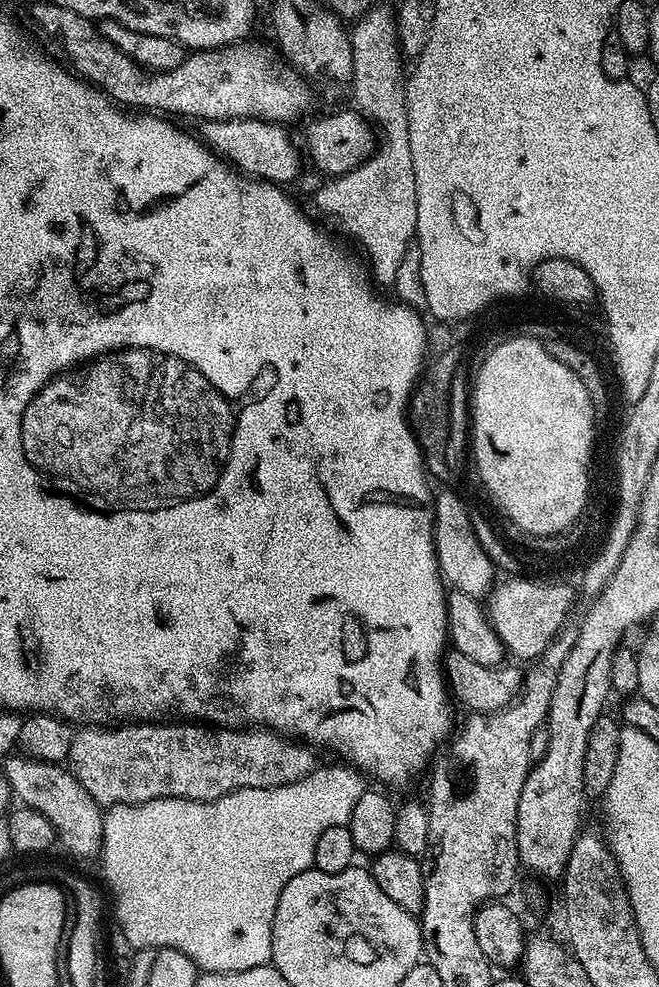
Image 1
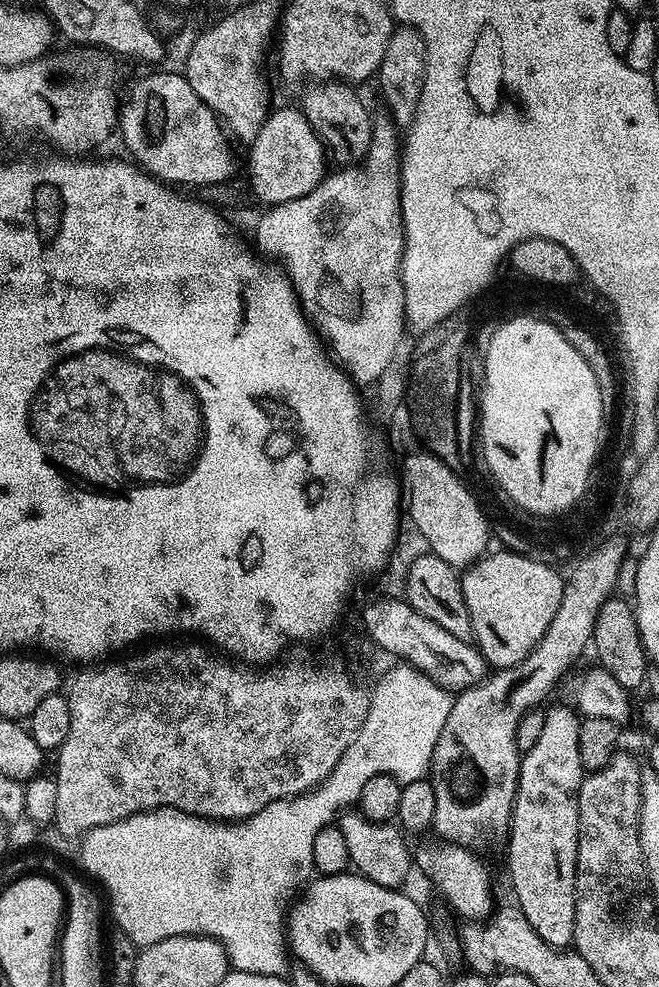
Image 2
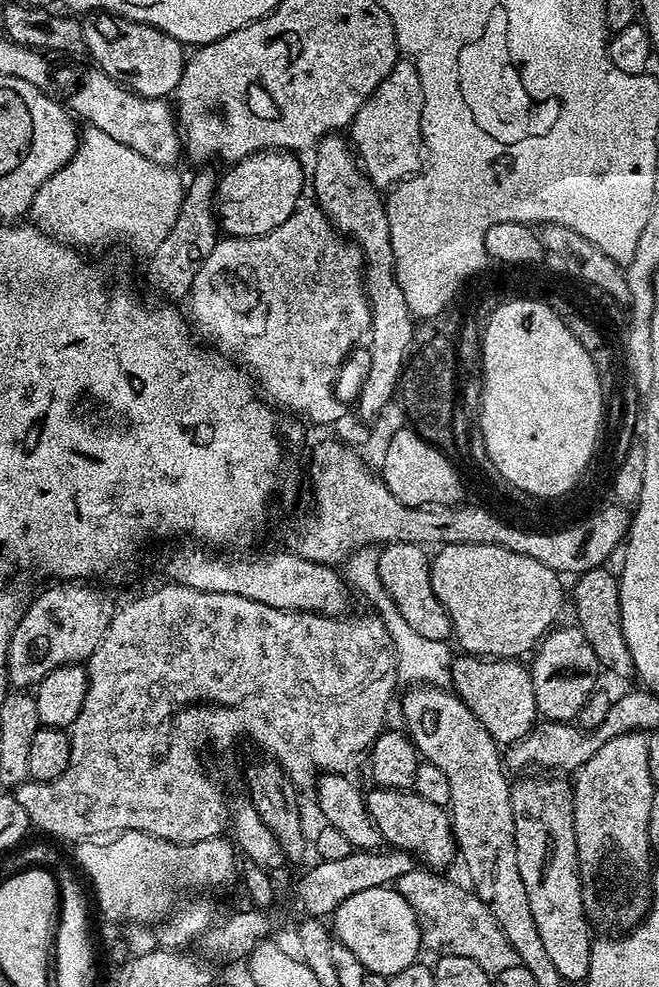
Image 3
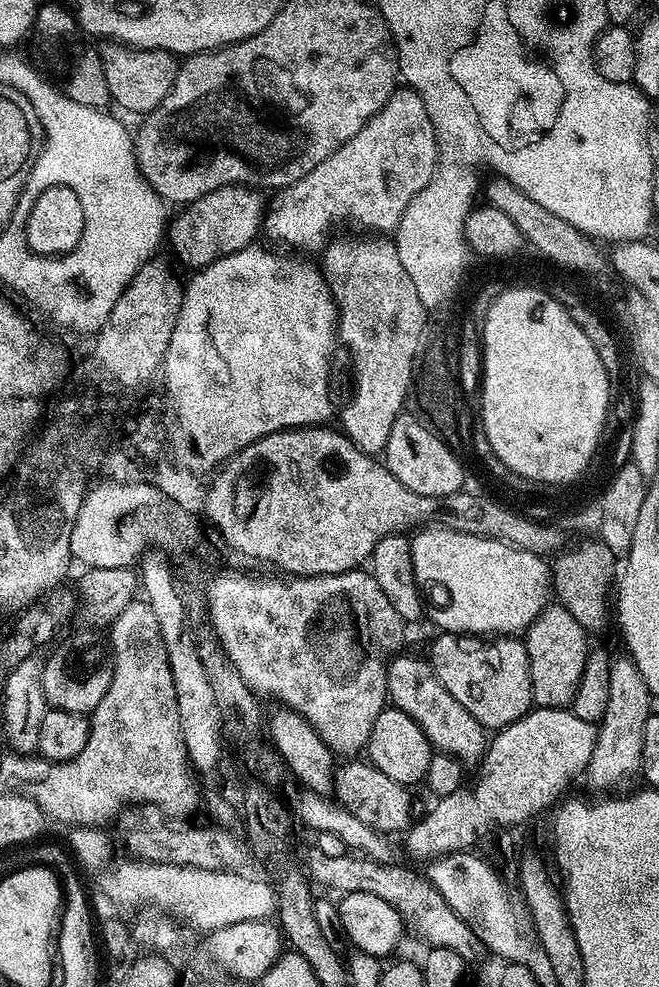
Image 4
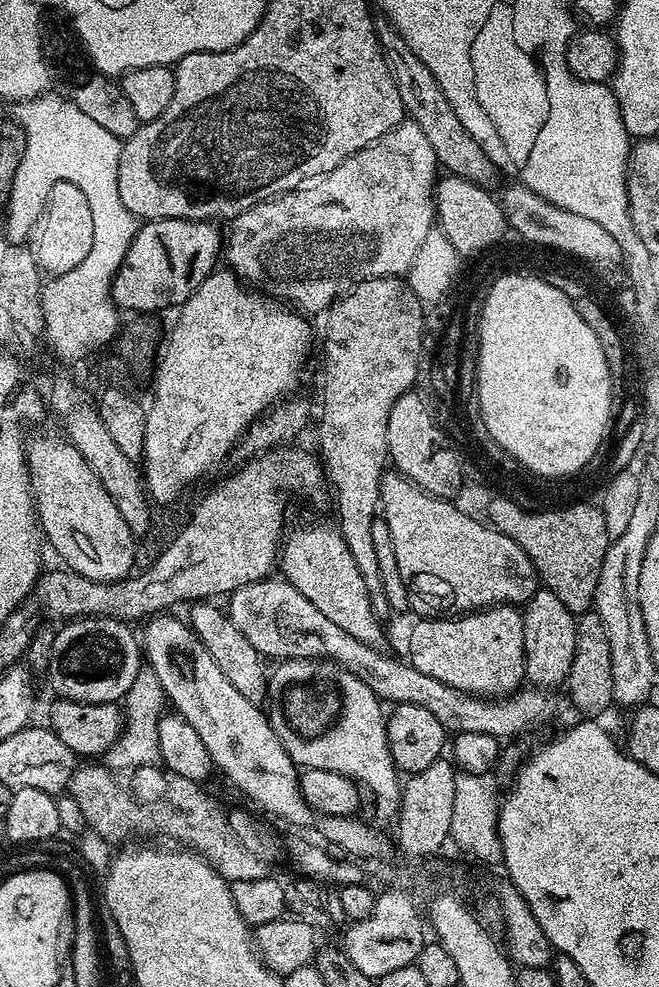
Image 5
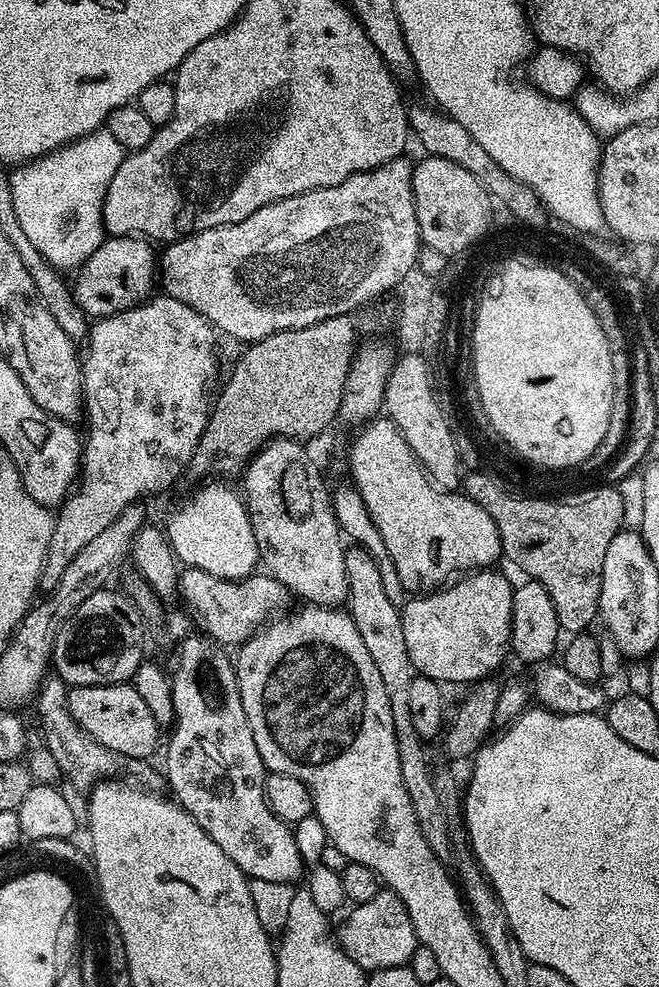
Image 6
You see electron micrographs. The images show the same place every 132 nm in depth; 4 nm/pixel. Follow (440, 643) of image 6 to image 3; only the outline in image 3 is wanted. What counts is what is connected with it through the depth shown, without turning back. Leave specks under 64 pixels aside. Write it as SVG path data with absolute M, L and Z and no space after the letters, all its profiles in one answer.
M460 654L452 662L451 687L462 703L500 746L511 746L526 738L538 723L532 673L516 658L485 658Z

